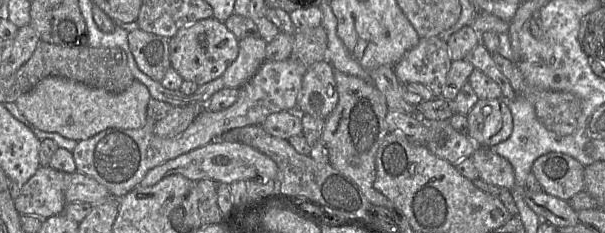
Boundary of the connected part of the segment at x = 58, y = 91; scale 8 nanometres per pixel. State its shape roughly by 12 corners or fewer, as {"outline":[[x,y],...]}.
{"outline":[[49,76],[16,99],[36,128],[86,140],[139,129],[151,99]]}

